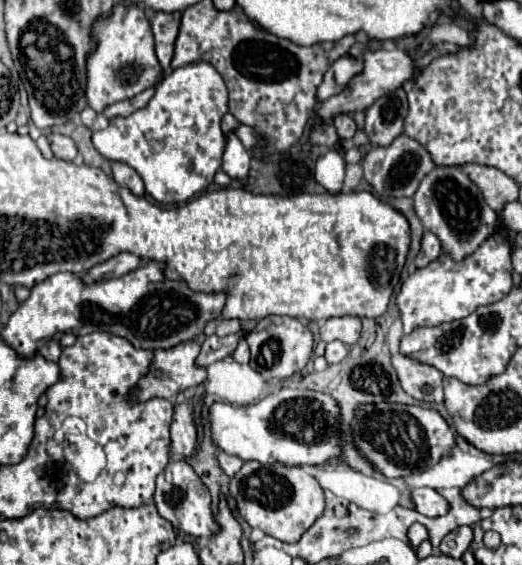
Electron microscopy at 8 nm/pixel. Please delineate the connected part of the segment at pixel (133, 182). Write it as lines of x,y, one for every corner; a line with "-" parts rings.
113,162
111,168
113,168
113,180
119,186
129,188
129,192
133,192
135,196
143,196
145,194
143,180
141,180
141,176
133,168
129,168
127,164
121,164
121,162

